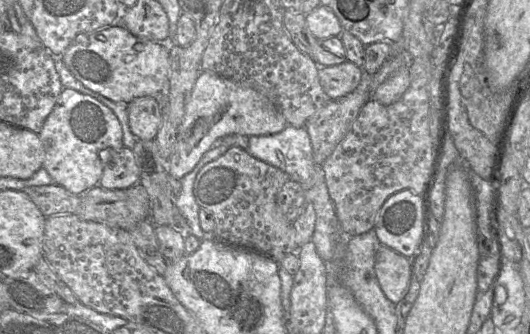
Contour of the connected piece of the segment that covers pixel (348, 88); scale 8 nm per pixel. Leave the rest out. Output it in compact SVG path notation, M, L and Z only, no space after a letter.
M348 60L337 65L319 67L318 74L324 93L331 100L351 93L363 78L362 68Z

